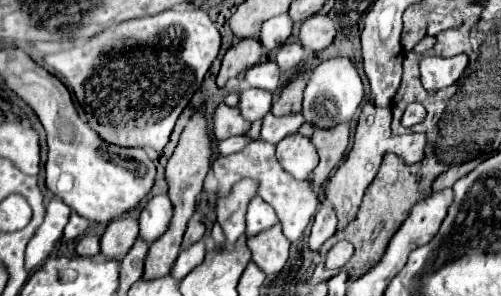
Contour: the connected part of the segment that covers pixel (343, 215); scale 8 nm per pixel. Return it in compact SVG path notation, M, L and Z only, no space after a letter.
M368 102L362 108L358 126L356 126L356 134L354 134L354 144L352 150L348 152L346 160L338 166L338 170L334 172L334 176L330 178L330 182L326 184L326 198L330 202L330 206L334 208L336 216L338 216L338 232L344 230L358 214L360 204L362 204L362 196L366 192L366 188L370 186L370 182L374 180L378 168L380 168L380 160L384 156L384 152L394 152L396 156L400 156L406 164L416 164L422 160L424 156L424 146L420 146L420 136L418 134L408 134L408 136L392 136L390 132L390 120L392 120L392 112L390 108L376 108L372 102Z

